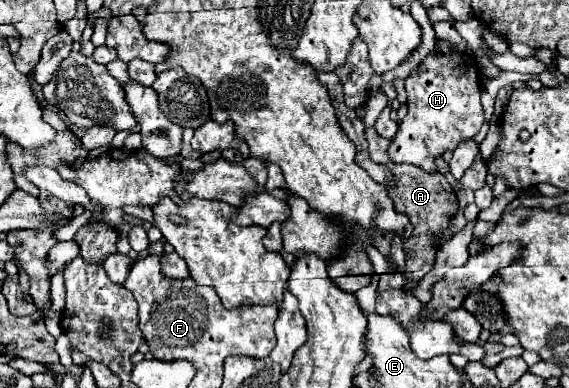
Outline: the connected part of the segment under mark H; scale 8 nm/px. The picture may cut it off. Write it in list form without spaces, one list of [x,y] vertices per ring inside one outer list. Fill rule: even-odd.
[[[438,39],[434,51],[406,77],[404,87],[408,93],[408,113],[390,143],[390,157],[396,163],[412,163],[424,171],[436,171],[434,159],[444,151],[456,149],[460,141],[474,137],[484,123],[476,61],[470,53],[458,51],[450,41]]]

